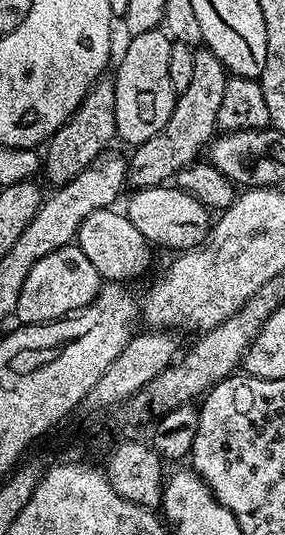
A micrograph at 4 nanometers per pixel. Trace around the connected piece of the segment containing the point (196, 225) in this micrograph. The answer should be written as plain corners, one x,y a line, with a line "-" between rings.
168,183
132,191
128,197
126,216
153,246
161,245
164,249
176,249
172,251
199,249
208,240
214,224
207,205
194,199
194,195
186,195
186,191

